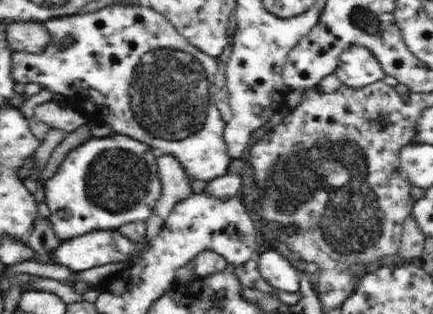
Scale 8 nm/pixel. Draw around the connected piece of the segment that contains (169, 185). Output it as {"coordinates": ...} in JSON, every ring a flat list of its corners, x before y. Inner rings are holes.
{"coordinates":[[163,154,156,158,157,169,162,185,161,196,156,200,153,216,149,216,146,223,145,240,153,240,163,230,169,214,175,210,177,204,193,196,190,176,184,167,171,154]]}

